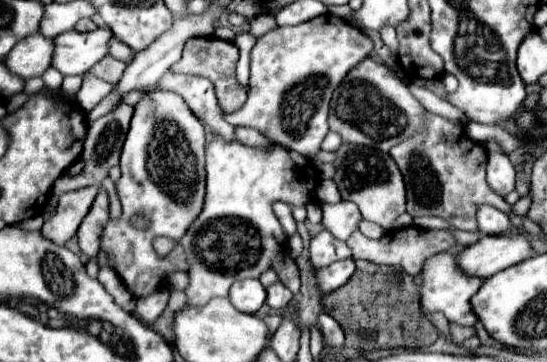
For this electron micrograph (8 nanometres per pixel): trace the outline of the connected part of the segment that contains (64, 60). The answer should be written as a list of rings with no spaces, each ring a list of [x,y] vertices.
[[[96,29],[90,33],[66,31],[54,39],[52,67],[66,75],[84,75],[94,63],[106,55],[112,31]]]

